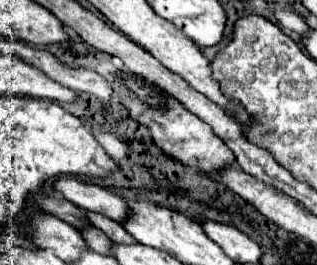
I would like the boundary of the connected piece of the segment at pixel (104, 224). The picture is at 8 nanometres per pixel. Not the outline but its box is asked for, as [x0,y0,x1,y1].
[87,212,137,244]

